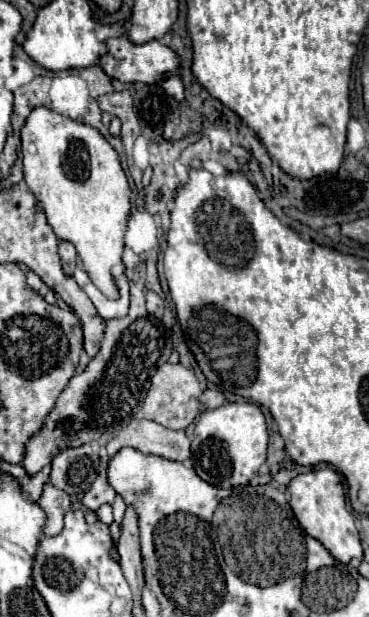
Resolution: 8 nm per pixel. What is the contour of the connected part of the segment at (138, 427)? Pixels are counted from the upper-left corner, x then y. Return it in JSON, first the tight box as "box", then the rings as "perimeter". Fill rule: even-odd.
{"box":[106,420,190,460],"perimeter":[[[132,420],[128,422],[120,434],[116,434],[108,444],[106,450],[114,456],[120,448],[132,446],[140,452],[158,454],[168,460],[186,460],[190,456],[190,438],[184,430],[168,430],[156,422],[148,420]]]}

